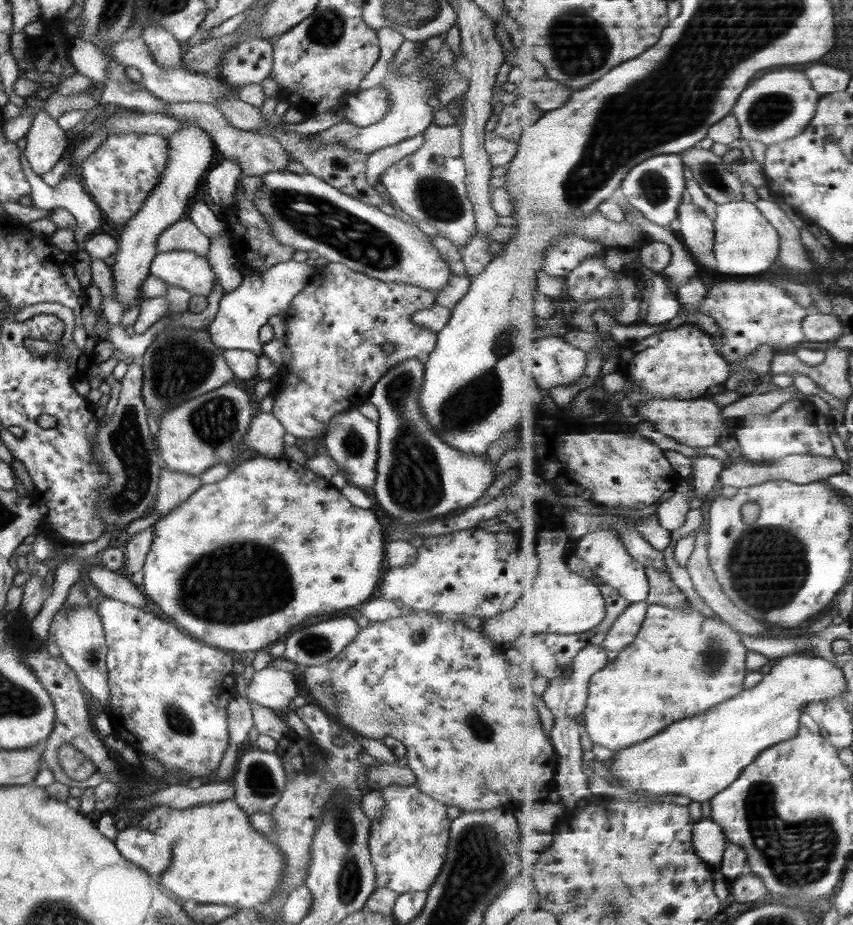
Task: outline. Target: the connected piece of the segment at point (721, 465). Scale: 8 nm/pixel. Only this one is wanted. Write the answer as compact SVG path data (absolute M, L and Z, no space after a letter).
M708 454L694 455L694 474L695 490L691 493L700 498L704 494L710 494L712 490L721 485L721 476L726 470L726 462L716 458L716 456L709 456Z

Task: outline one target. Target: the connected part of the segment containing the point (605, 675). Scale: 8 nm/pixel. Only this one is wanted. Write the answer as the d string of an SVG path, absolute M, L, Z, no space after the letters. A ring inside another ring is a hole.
M662 604L650 605L646 623L633 644L592 678L584 728L595 744L614 752L658 736L676 722L696 717L734 696L740 696L744 691L744 680L751 671L748 653L750 650L742 642L739 631L722 618L707 618L692 607L682 611Z

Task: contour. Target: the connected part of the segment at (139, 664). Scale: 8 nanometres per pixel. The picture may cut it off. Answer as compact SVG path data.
M106 597L97 607L97 614L99 615L101 624L103 625L105 638L107 642L107 675L108 685L110 688L110 712L107 713L112 721L113 734L125 743L132 746L134 750L140 755L148 755L156 758L166 768L168 778L173 781L173 777L178 775L180 771L190 774L190 778L198 776L208 776L213 770L218 770L220 761L224 757L224 752L230 743L230 736L228 736L228 722L226 722L226 705L232 697L236 695L236 688L234 680L236 674L232 671L232 658L226 656L221 649L213 647L203 642L198 642L195 638L190 638L186 634L182 634L184 630L176 627L174 624L160 620L154 614L144 612L144 610L126 604L121 600L114 600L112 597Z

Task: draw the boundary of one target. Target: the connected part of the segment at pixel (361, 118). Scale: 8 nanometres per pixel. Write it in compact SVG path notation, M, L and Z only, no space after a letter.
M376 86L369 90L359 90L348 97L342 110L348 122L363 128L380 121L388 108L387 88Z

